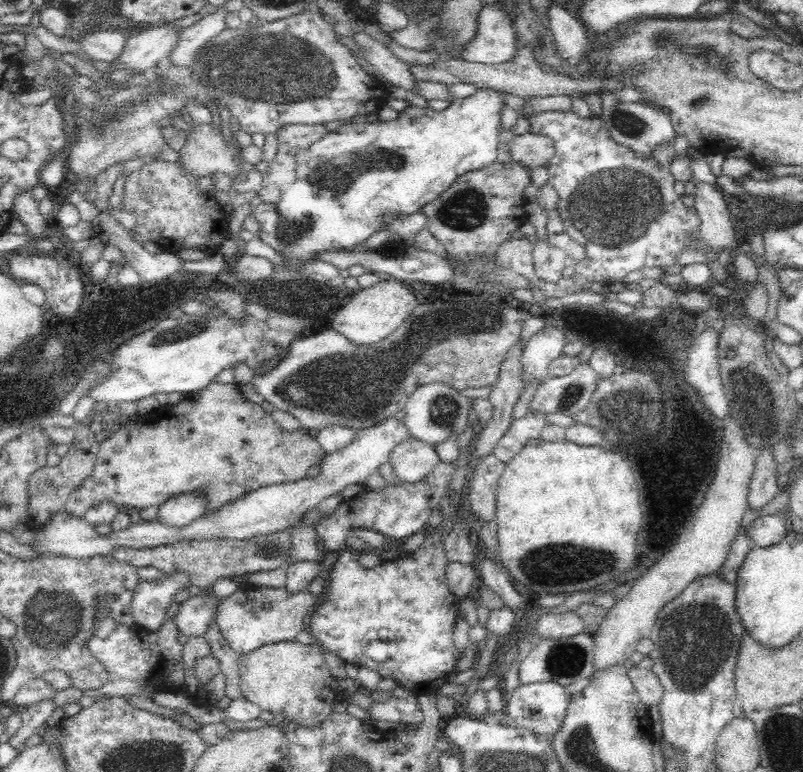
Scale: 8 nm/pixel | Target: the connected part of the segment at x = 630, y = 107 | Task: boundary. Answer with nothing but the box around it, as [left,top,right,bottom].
[602,91,677,159]

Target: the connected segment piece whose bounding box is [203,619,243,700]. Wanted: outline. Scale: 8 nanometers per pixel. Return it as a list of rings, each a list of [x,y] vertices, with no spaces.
[[[215,619],[212,624],[208,624],[208,630],[203,638],[210,645],[212,656],[220,663],[220,673],[226,677],[226,697],[230,697],[232,700],[243,697],[238,669],[240,656],[226,643]]]

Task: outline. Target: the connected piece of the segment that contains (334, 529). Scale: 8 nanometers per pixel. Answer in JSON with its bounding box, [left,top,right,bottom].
[315,460,456,551]

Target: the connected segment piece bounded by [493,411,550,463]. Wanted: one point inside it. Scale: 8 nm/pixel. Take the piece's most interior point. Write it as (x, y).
(520, 431)

